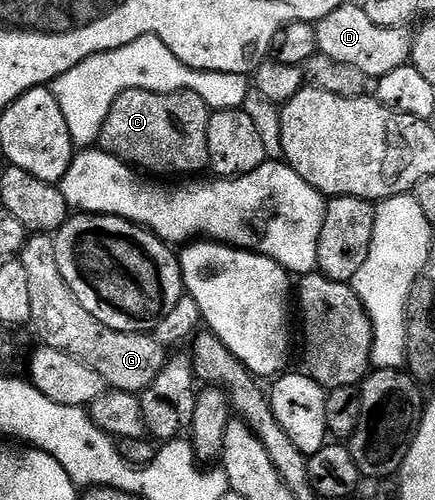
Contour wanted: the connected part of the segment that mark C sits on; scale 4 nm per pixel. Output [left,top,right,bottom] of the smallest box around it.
[97,89,211,177]

